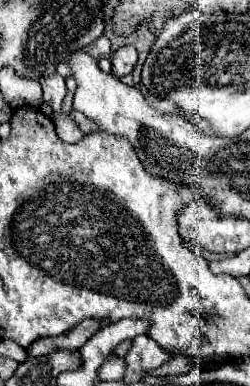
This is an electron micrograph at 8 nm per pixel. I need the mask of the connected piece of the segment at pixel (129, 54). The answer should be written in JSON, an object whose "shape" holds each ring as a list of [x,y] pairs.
{"shape":[[[124,45],[124,47],[118,47],[116,51],[112,51],[110,55],[110,63],[112,63],[112,73],[116,77],[124,77],[124,75],[130,75],[134,65],[138,61],[138,55],[136,55],[136,49],[132,45]]]}

